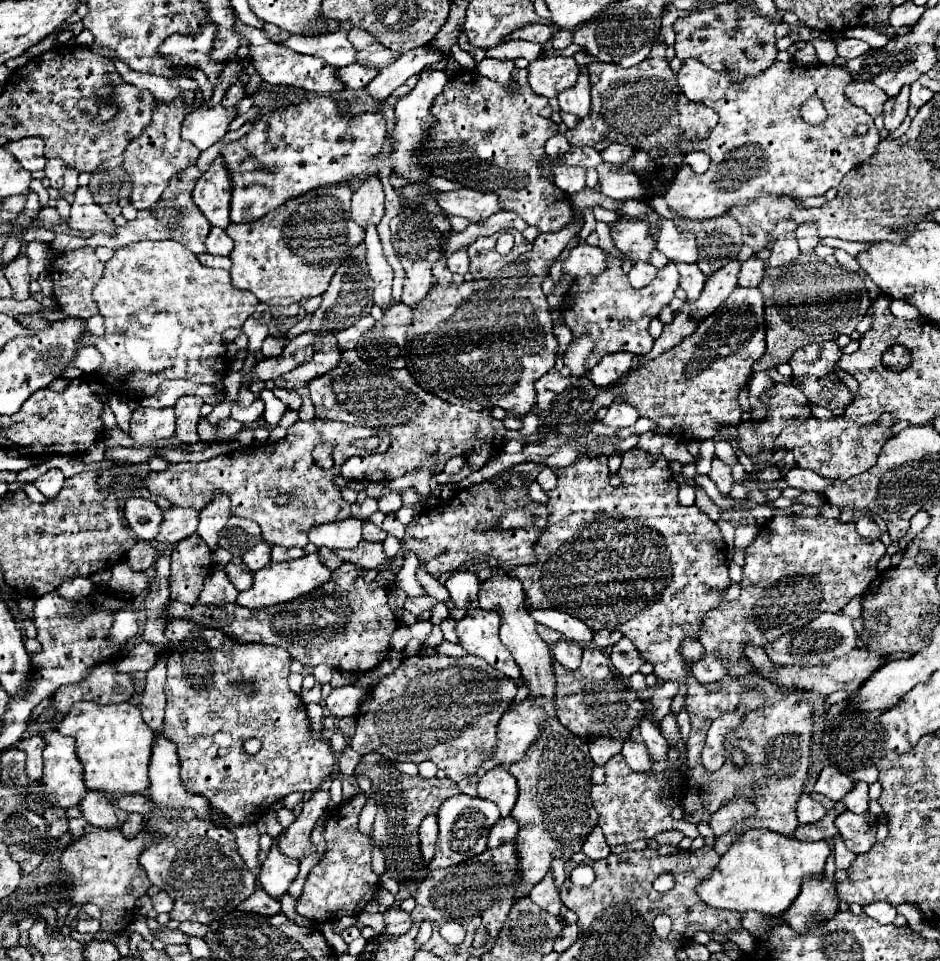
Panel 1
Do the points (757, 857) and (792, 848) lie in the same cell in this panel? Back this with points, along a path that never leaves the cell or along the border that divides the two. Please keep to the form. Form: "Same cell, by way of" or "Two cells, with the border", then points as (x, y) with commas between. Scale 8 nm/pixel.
Same cell, by way of (774, 854)

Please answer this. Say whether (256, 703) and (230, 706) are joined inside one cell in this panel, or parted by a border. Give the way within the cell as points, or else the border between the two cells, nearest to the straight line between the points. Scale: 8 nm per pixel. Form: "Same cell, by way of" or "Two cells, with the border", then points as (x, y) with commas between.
Same cell, by way of (251, 714), (241, 707)

